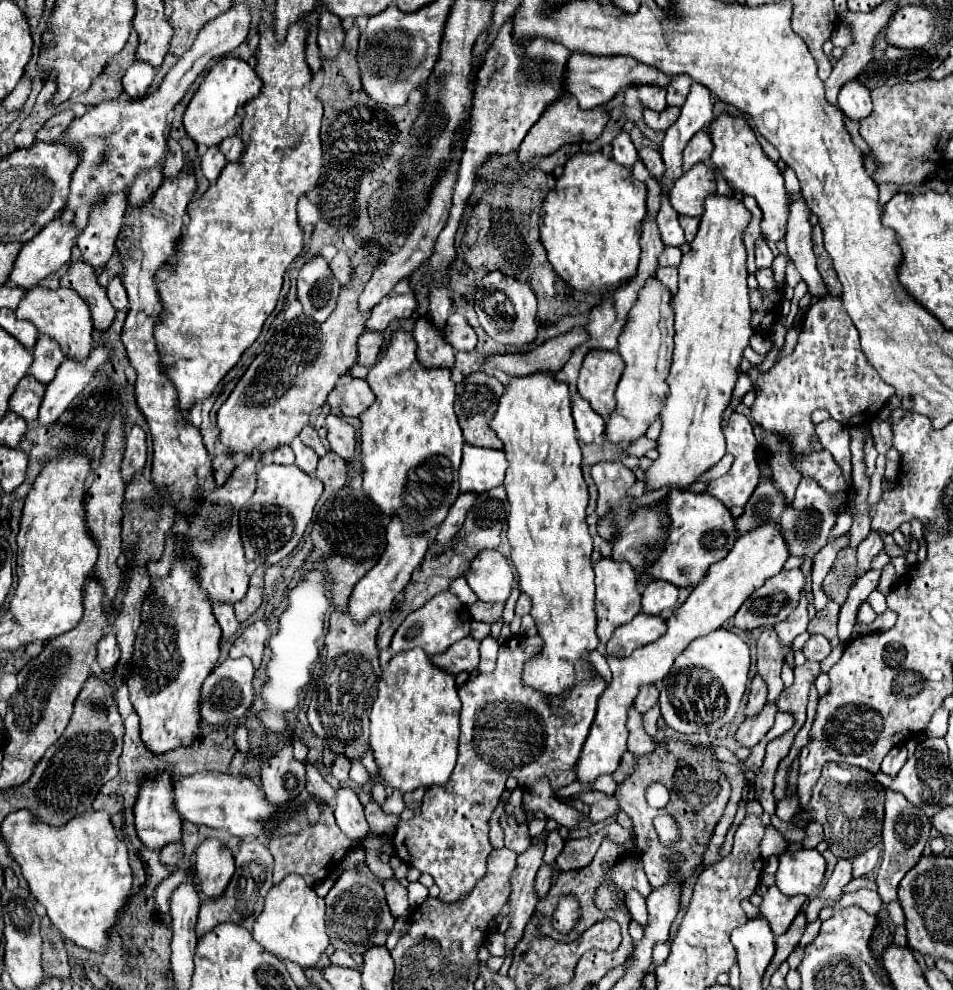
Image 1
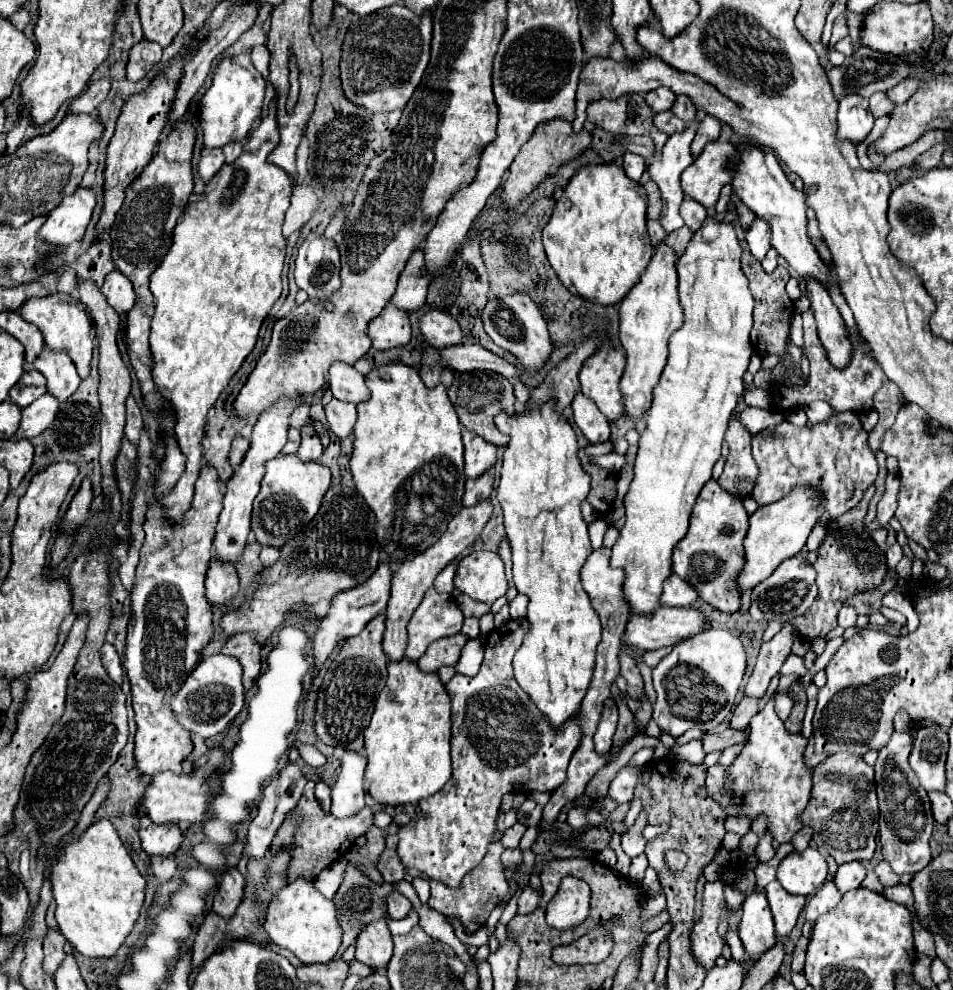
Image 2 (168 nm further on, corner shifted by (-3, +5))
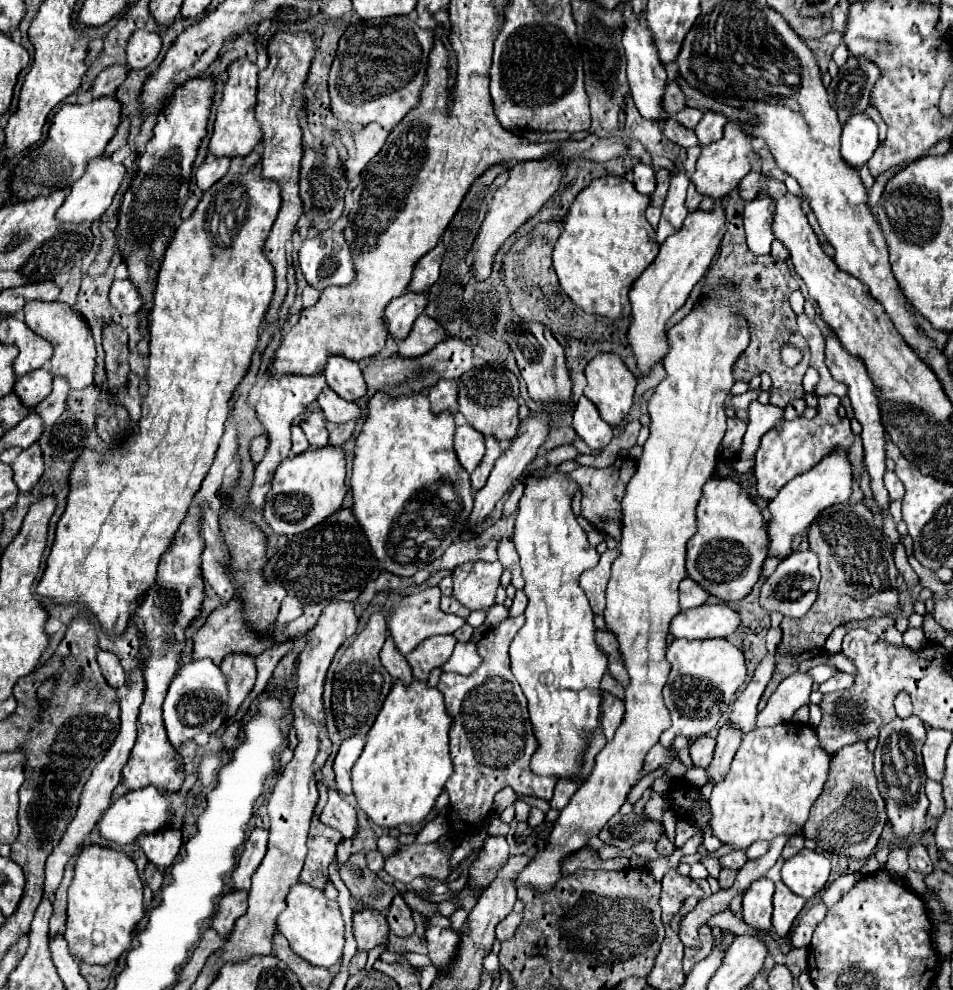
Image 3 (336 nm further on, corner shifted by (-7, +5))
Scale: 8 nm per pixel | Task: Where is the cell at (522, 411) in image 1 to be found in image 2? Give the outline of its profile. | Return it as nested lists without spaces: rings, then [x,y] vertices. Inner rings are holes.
[[[548,400],[536,410],[526,408],[514,414],[502,412],[496,416],[496,428],[510,436],[504,450],[496,498],[504,510],[506,536],[512,548],[514,584],[520,594],[530,598],[526,616],[530,620],[530,632],[514,656],[514,676],[540,712],[548,716],[550,724],[560,728],[580,708],[580,702],[586,696],[588,684],[592,682],[592,672],[596,668],[596,646],[602,634],[600,620],[580,582],[580,568],[592,552],[588,524],[580,512],[580,504],[590,492],[590,476],[584,472],[578,458],[580,446],[574,426],[560,412],[556,412],[556,400]]]

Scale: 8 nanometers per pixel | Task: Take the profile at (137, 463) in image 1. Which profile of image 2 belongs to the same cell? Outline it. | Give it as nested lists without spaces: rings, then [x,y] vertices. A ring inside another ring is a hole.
[[[130,396],[128,402],[126,402],[126,430],[124,430],[124,436],[130,444],[138,446],[140,442],[140,436],[142,436],[142,428],[144,428],[144,422],[142,422],[142,412],[140,408],[136,406],[134,398]]]

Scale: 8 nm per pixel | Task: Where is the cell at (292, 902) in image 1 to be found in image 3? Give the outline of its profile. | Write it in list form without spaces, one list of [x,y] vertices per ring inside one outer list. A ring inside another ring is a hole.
[[[296,884],[286,896],[286,910],[278,916],[278,930],[288,940],[294,954],[312,966],[330,968],[342,958],[344,948],[344,920],[338,902],[328,900],[322,890],[308,884]]]

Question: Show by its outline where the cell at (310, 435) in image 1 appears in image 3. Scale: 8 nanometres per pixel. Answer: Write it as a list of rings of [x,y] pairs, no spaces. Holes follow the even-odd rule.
[[[328,422],[328,432],[330,432],[330,444],[338,444],[342,446],[352,434],[354,434],[354,426],[356,422],[348,422],[348,424],[332,424]]]

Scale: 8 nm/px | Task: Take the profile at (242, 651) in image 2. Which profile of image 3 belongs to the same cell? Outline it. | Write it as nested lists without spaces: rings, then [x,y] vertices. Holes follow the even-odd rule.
[[[238,654],[226,656],[220,670],[224,670],[224,676],[228,676],[228,716],[234,716],[256,682],[256,664],[252,656]]]

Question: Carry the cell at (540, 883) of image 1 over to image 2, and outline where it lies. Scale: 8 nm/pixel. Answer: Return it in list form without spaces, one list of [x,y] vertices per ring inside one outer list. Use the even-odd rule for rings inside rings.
[[[524,888],[520,900],[518,900],[518,914],[530,914],[532,910],[536,910],[536,904],[540,902],[540,892],[542,890],[534,890],[534,888]]]

